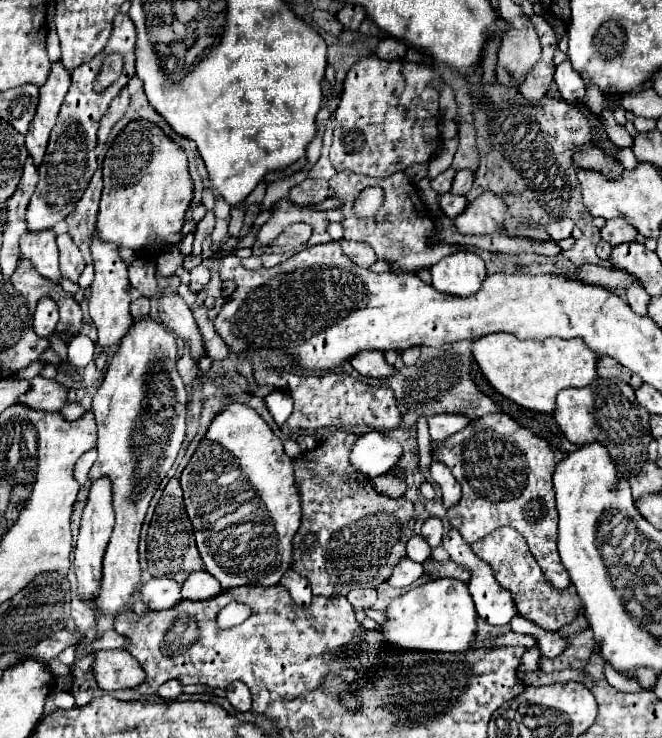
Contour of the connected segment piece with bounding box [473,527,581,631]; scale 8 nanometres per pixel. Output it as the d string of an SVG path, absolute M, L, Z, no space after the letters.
M501 527L499 531L493 531L487 535L487 539L481 539L473 545L475 555L479 555L483 561L487 561L495 573L495 579L511 591L519 615L523 615L529 621L535 621L547 631L555 631L567 623L573 621L573 617L581 611L579 597L575 595L575 587L567 587L567 591L555 591L545 579L543 573L531 555L523 535L511 527Z

